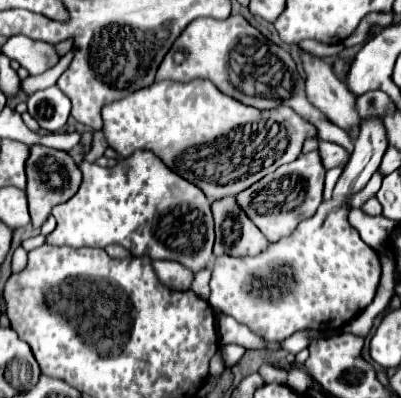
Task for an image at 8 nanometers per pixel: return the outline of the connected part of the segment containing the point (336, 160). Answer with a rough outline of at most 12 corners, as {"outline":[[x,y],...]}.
{"outline":[[319,142],[327,168],[345,168],[351,152],[333,142]]}

